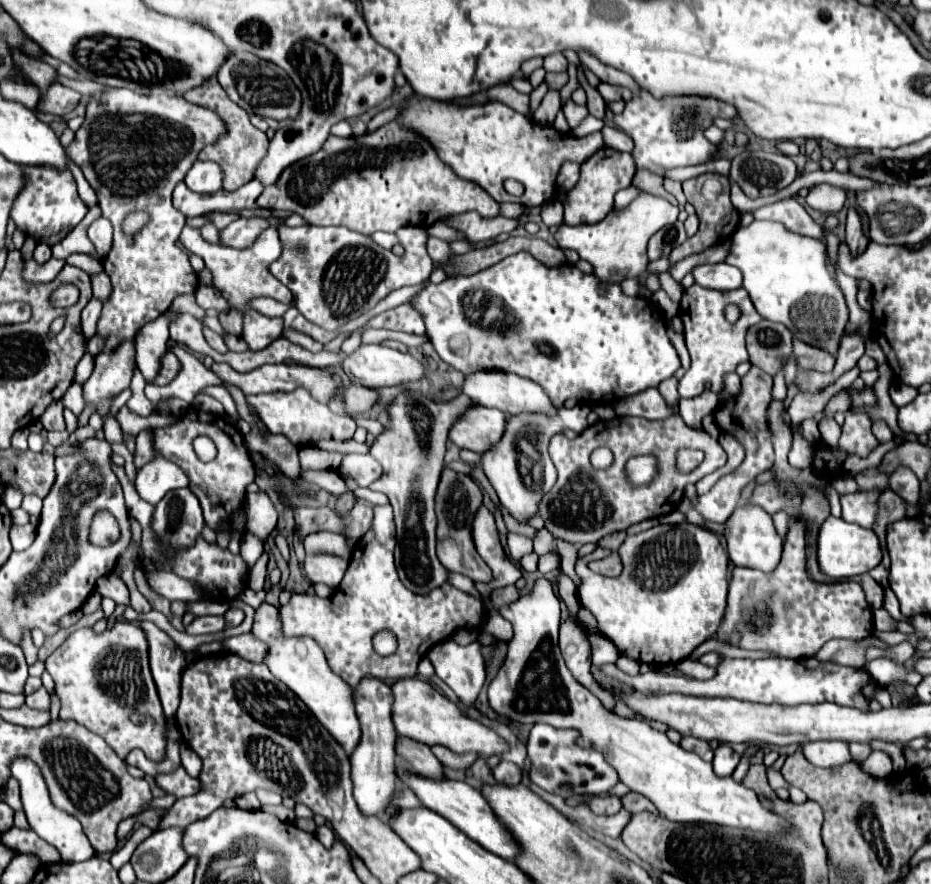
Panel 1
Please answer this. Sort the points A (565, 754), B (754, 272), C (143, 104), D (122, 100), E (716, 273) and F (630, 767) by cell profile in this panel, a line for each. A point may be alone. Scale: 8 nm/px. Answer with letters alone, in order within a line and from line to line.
A
B
C D
E
F

